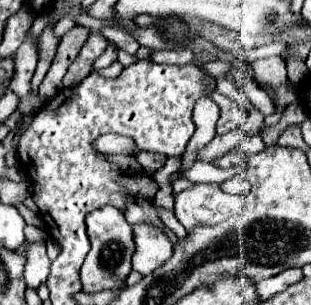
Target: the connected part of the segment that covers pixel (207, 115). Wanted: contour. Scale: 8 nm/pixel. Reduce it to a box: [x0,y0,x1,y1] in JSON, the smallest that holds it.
[170,96,219,185]

